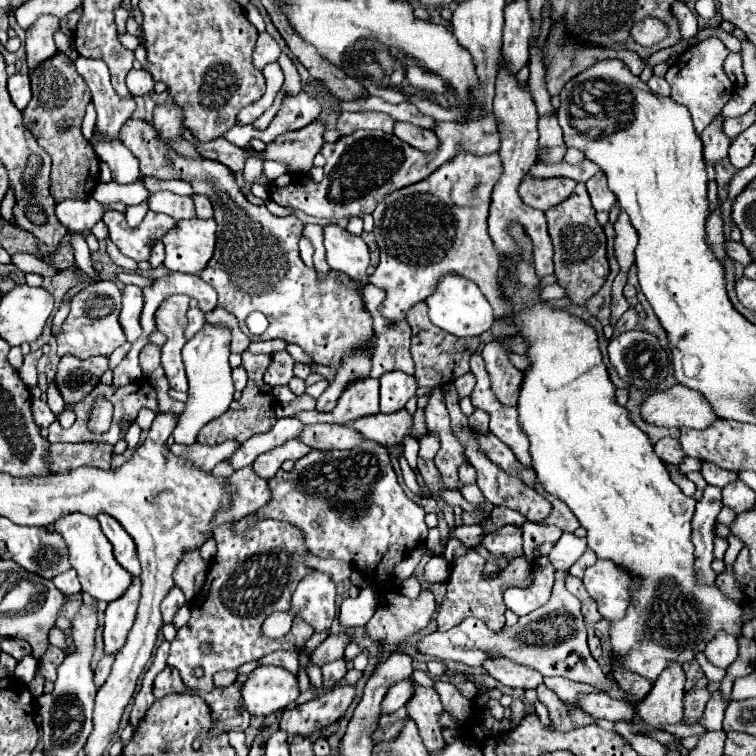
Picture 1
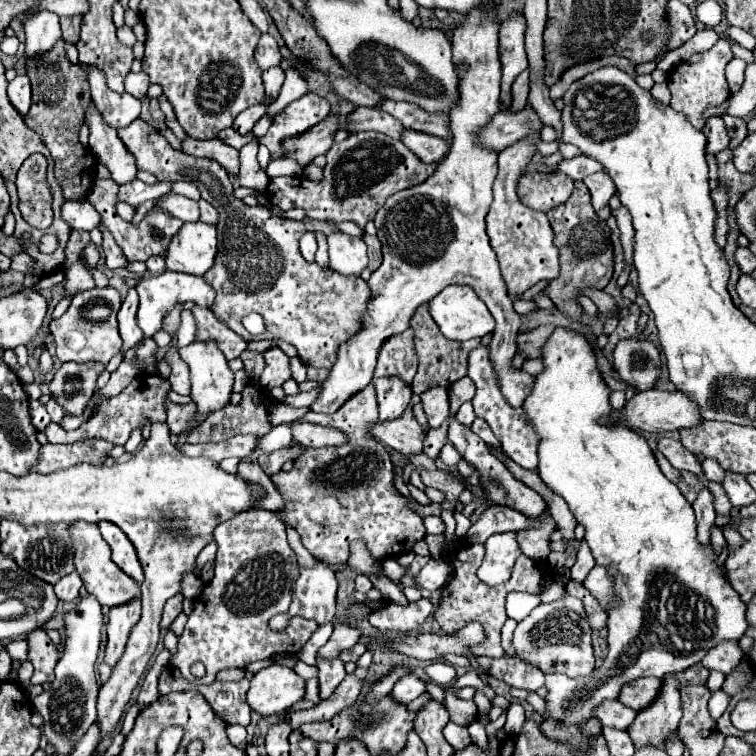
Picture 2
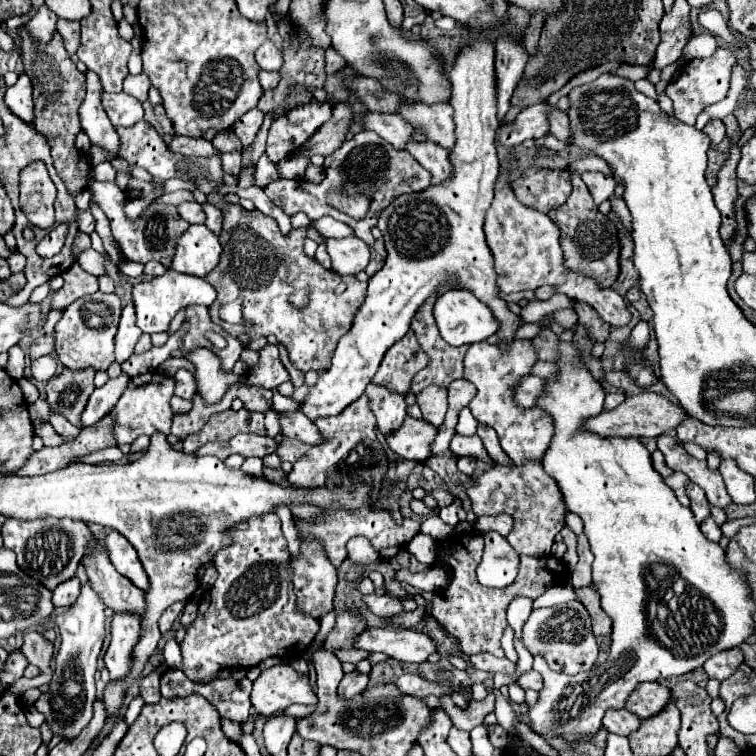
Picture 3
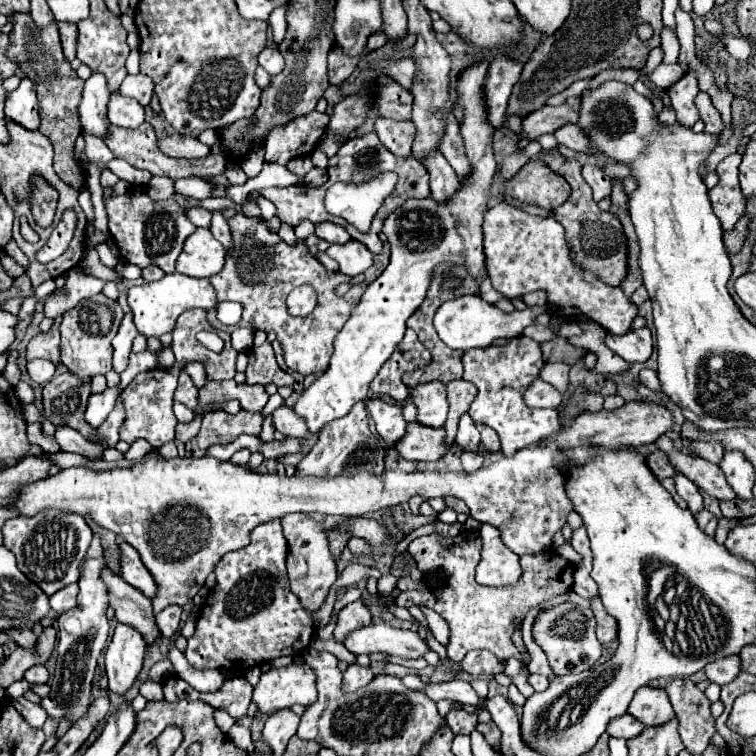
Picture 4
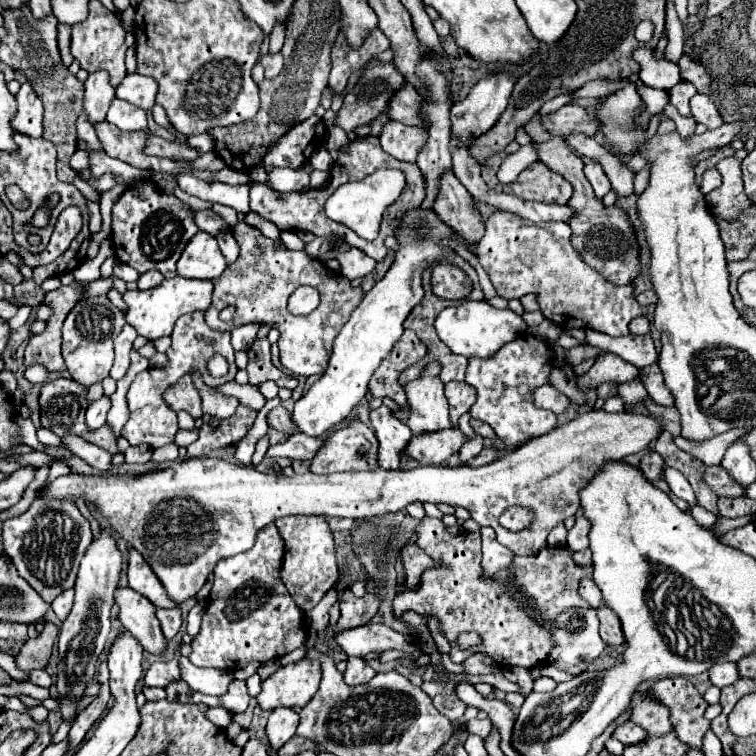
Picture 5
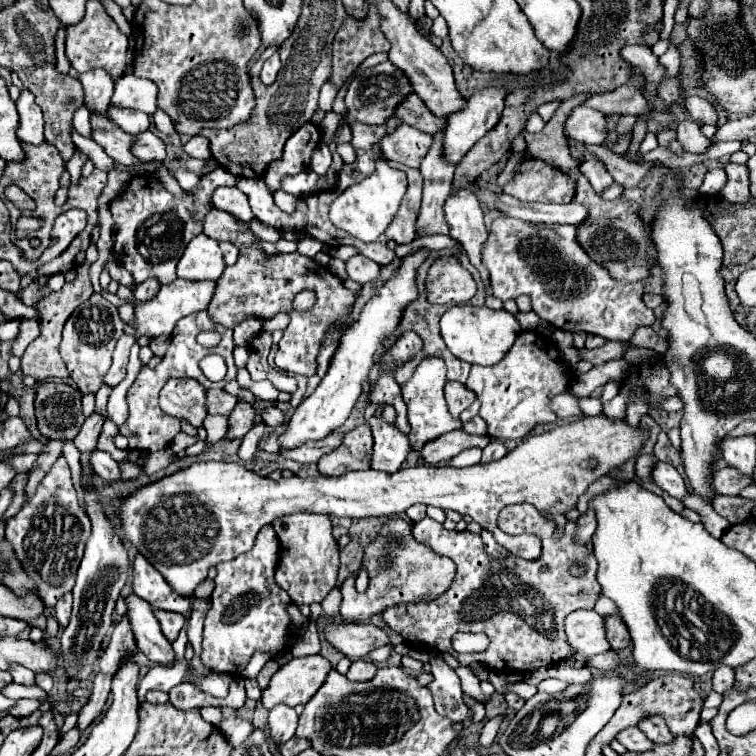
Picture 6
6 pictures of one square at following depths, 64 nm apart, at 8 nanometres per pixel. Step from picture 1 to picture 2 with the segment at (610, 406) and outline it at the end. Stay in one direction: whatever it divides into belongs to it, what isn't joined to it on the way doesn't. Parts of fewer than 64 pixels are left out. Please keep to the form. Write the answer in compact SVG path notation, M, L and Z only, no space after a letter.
M556 328L554 334L550 336L550 340L546 342L546 346L542 348L544 352L544 366L546 370L542 374L536 376L536 384L534 384L534 392L526 398L524 402L524 412L530 420L530 424L534 426L534 430L540 434L540 446L538 446L538 474L540 478L544 480L544 484L548 488L552 488L552 492L556 492L558 496L562 496L566 500L566 504L570 506L570 512L574 514L574 518L586 528L586 536L584 540L588 542L590 550L592 550L592 556L596 560L598 566L604 566L608 576L614 580L614 596L618 598L616 606L608 610L608 648L610 652L604 664L600 668L596 668L594 674L590 676L576 676L576 678L568 678L564 674L546 674L546 712L544 712L544 720L556 720L558 724L574 724L574 726L582 726L586 724L588 720L596 718L594 716L594 708L604 699L615 700L618 699L620 690L624 684L628 682L634 682L638 678L644 678L644 676L654 676L654 678L662 678L666 674L678 674L678 672L684 672L686 668L698 664L706 652L714 646L718 646L722 640L740 640L748 628L748 622L746 622L746 604L742 602L742 598L738 596L738 592L732 588L728 576L724 574L724 570L716 564L716 558L718 554L714 552L712 544L700 544L696 540L696 520L694 520L694 510L692 506L684 500L684 496L680 494L680 490L660 472L658 468L658 462L650 450L650 446L646 444L646 440L636 434L636 432L630 432L628 428L624 426L602 426L598 424L600 418L604 418L606 414L610 414L610 404L608 404L608 396L610 396L610 388L604 384L600 372L598 372L598 364L596 364L596 356L588 344L588 340L576 332L576 330L566 330L566 328Z

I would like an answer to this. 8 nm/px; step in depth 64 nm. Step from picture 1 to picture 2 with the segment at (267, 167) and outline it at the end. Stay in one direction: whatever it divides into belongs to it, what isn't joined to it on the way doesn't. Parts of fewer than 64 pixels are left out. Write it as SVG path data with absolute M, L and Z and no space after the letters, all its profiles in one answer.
M278 158L278 160L272 160L268 164L266 172L270 178L274 178L274 176L298 176L298 174L302 174L302 166L292 158Z

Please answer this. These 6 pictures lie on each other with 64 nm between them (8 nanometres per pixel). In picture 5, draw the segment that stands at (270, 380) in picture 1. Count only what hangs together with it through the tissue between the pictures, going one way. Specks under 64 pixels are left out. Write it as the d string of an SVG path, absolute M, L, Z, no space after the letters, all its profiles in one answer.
M258 338L248 348L248 374L250 374L250 384L262 384L266 380L272 380L280 388L294 390L298 386L298 380L294 376L288 376L272 366L268 338Z

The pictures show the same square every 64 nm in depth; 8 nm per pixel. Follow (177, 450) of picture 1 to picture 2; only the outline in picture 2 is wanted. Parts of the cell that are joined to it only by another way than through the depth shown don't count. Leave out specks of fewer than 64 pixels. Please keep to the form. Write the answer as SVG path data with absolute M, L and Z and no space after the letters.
M232 436L230 440L224 440L224 442L208 442L208 444L184 444L180 450L186 454L186 456L208 456L208 458L214 458L216 462L224 460L224 458L230 458L230 456L238 456L238 458L246 458L248 452L254 452L256 448L256 442L258 442L258 436Z

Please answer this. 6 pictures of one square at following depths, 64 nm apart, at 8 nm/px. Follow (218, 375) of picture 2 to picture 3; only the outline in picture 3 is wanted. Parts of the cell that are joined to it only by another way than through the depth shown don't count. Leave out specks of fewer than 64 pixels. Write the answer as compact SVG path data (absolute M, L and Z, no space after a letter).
M198 348L190 354L186 354L184 358L188 358L196 366L198 392L210 404L218 402L224 396L224 392L228 390L228 386L236 382L234 374L224 374L220 370L220 358L212 350Z

